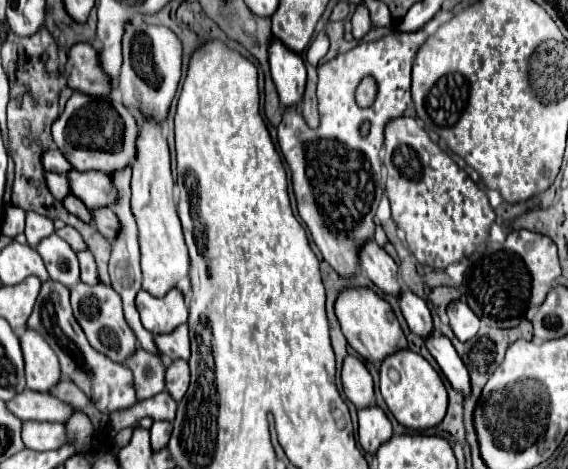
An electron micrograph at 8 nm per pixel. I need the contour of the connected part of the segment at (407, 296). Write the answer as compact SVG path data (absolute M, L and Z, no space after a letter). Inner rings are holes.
M403 289L399 295L399 307L401 307L401 313L403 313L409 329L415 335L419 335L419 337L429 335L429 331L433 329L431 313L429 313L429 309L421 297L417 297L409 289Z

